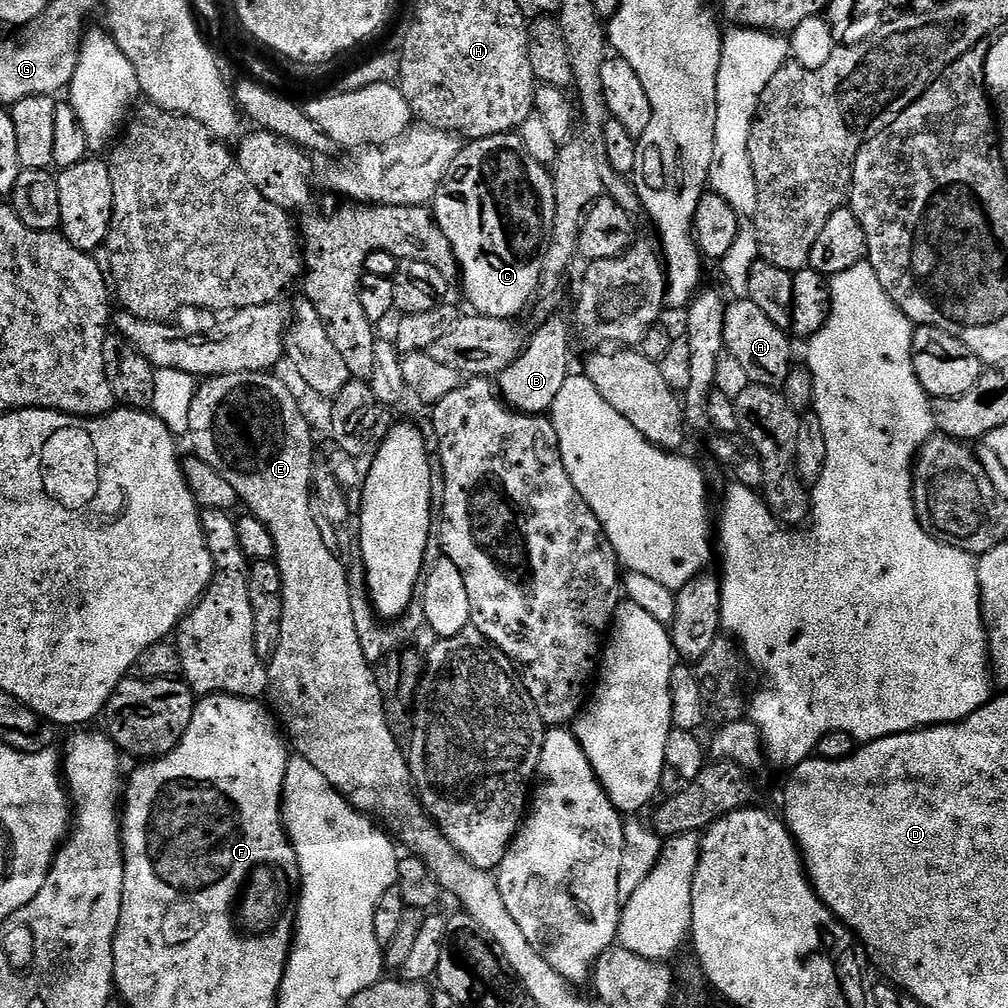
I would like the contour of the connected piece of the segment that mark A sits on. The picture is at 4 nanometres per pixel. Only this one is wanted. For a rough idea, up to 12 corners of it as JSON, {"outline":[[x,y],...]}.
{"outline":[[747,298],[724,310],[724,350],[749,381],[779,389],[789,333]]}

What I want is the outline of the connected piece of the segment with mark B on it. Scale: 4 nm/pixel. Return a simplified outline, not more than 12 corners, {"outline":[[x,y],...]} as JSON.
{"outline":[[552,316],[498,377],[501,400],[551,413],[572,364],[573,329]]}

